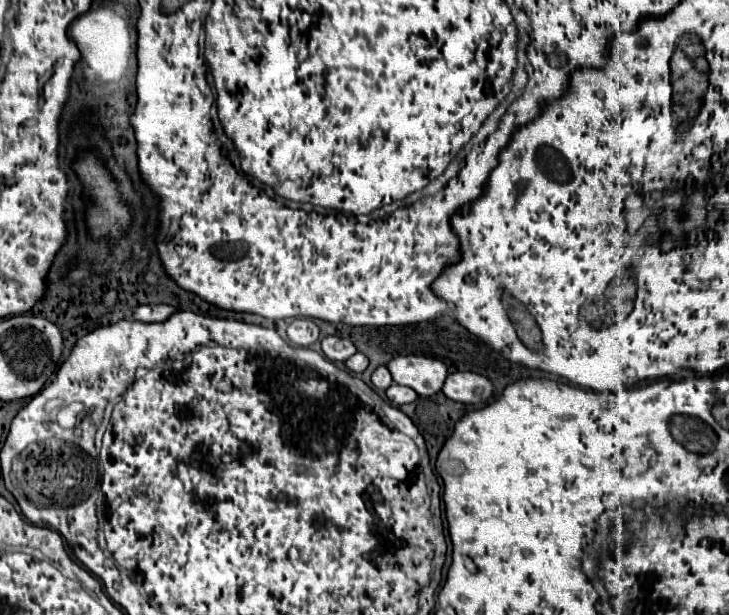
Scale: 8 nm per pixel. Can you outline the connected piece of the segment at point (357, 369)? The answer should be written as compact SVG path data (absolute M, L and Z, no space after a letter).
M355 353L355 355L351 355L351 357L345 361L345 365L347 365L347 369L353 371L353 373L363 373L363 371L367 369L367 365L369 365L369 359L367 359L363 353Z

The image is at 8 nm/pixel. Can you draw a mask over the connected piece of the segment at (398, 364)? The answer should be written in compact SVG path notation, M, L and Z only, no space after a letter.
M399 355L387 363L387 369L397 385L407 385L421 397L439 393L447 377L447 367L439 359L421 355Z

